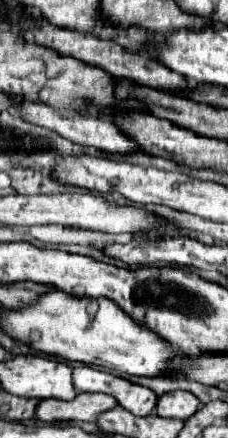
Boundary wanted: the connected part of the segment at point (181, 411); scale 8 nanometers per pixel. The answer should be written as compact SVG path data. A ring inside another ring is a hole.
M174 390L158 398L158 408L156 414L162 418L178 418L178 420L188 420L200 410L202 402L184 390Z

